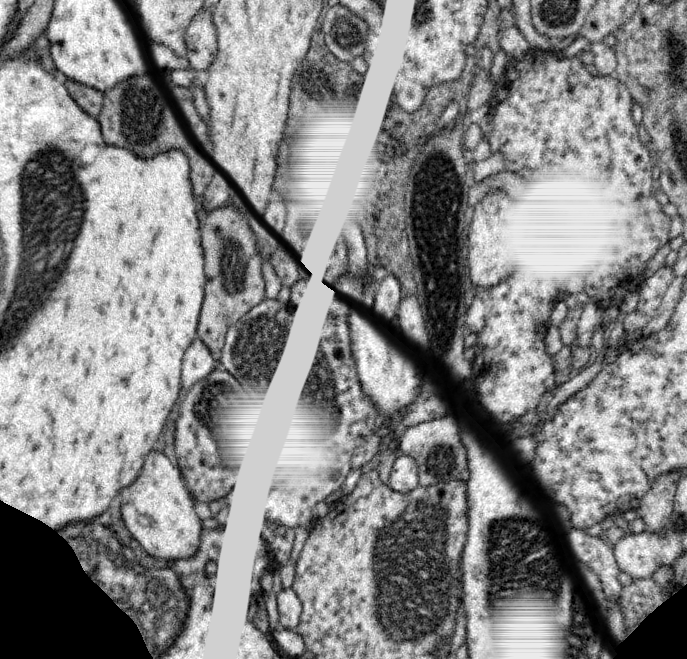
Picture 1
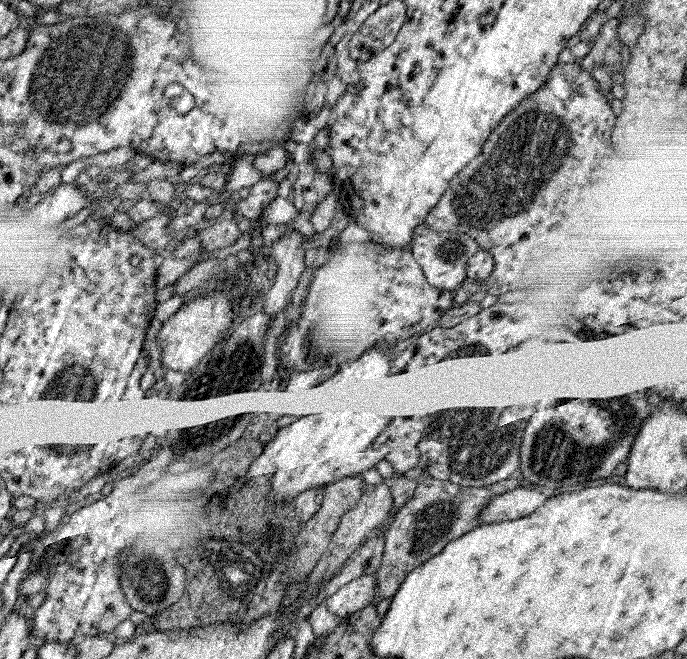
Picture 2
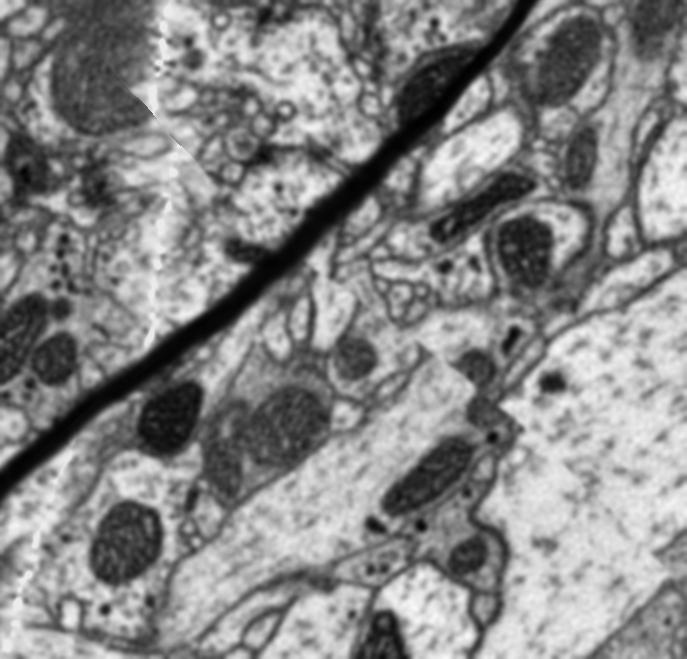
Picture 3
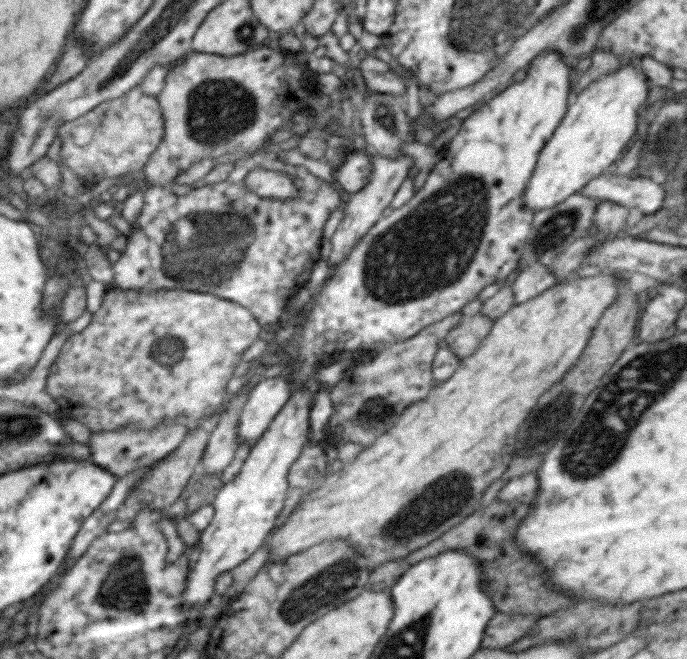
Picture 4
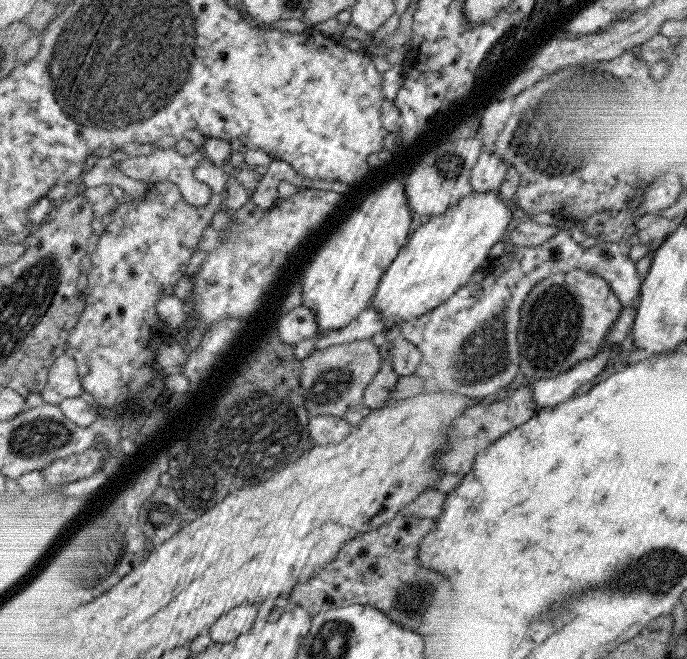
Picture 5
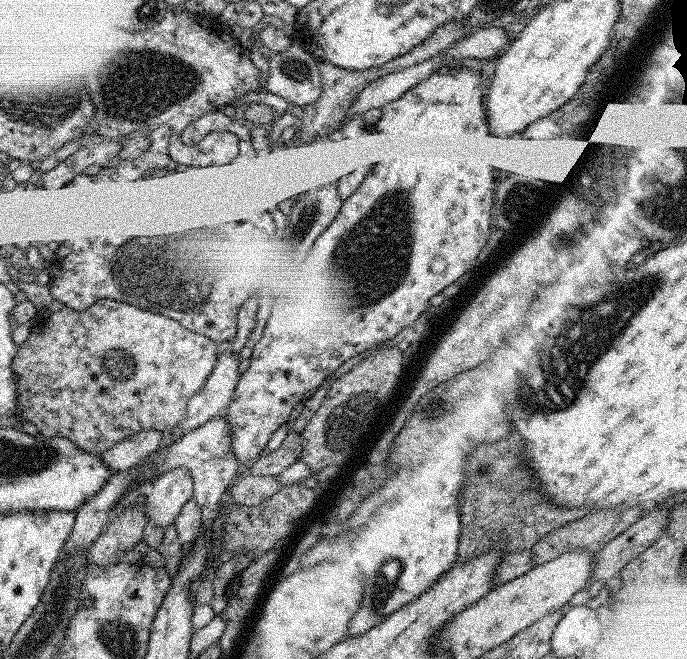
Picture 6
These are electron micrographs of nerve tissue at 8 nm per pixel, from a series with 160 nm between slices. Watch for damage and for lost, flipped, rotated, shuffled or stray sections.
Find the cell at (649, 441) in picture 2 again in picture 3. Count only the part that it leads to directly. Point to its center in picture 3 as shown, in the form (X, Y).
(672, 190)

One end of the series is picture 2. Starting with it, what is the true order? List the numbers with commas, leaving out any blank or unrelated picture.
2, 1, 5, 3, 4, 6

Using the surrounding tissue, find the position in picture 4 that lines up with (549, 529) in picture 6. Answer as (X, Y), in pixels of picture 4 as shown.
(597, 585)

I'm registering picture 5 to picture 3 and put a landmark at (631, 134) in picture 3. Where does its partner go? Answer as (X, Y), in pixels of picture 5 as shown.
(651, 202)

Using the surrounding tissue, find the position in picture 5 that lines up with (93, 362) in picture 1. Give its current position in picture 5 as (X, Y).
(616, 485)

